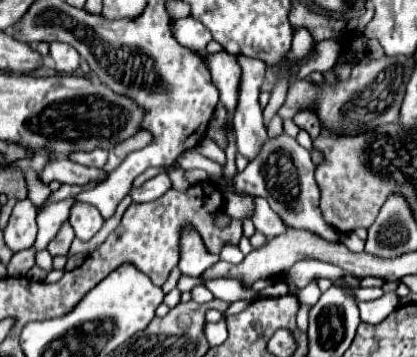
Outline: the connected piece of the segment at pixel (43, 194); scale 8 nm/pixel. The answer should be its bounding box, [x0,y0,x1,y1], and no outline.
[26,170,52,206]

